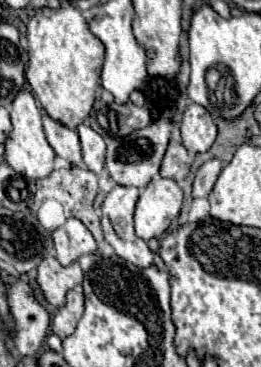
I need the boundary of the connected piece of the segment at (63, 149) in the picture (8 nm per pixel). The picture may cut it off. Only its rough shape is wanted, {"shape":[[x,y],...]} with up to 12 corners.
{"shape":[[42,112],[54,152],[72,164],[82,162],[76,130]]}

